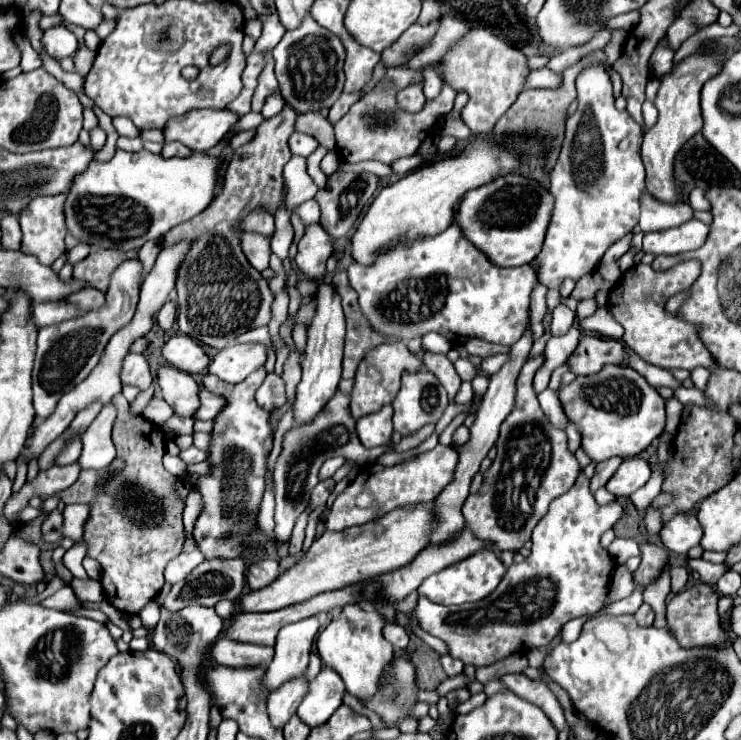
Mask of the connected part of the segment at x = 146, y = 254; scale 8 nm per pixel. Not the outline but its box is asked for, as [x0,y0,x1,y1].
[139,239,163,281]

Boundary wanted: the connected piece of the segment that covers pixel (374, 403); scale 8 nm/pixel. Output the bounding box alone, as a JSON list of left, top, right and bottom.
[350,341,424,419]

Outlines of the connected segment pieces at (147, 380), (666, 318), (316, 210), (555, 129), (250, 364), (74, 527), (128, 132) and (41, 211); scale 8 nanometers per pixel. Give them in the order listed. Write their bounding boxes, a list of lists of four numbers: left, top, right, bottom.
[[120,355,152,391],[608,261,718,371],[296,199,320,225],[494,49,622,171],[208,343,268,383],[62,505,90,541],[114,117,140,137],[20,195,68,265]]

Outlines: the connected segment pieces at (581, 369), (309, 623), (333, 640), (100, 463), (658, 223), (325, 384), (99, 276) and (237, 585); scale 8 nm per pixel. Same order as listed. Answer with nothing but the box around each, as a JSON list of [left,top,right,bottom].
[[568,335,628,375],[262,617,320,693],[318,605,394,701],[78,401,116,471],[640,193,694,233],[294,283,344,423],[74,251,138,291],[164,559,246,611]]

